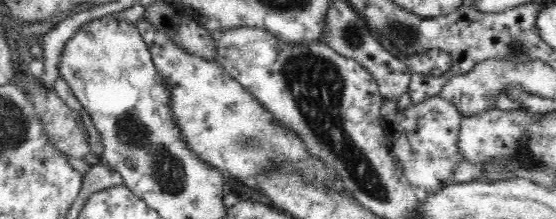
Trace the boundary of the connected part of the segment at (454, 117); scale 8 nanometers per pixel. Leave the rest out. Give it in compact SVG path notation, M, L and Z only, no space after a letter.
M440 95L425 99L419 105L411 105L402 112L397 112L396 103L397 101L383 101L379 117L390 154L399 160L397 166L401 168L401 179L423 187L427 193L457 183L452 181L452 175L457 165L464 160L458 146L462 113Z

